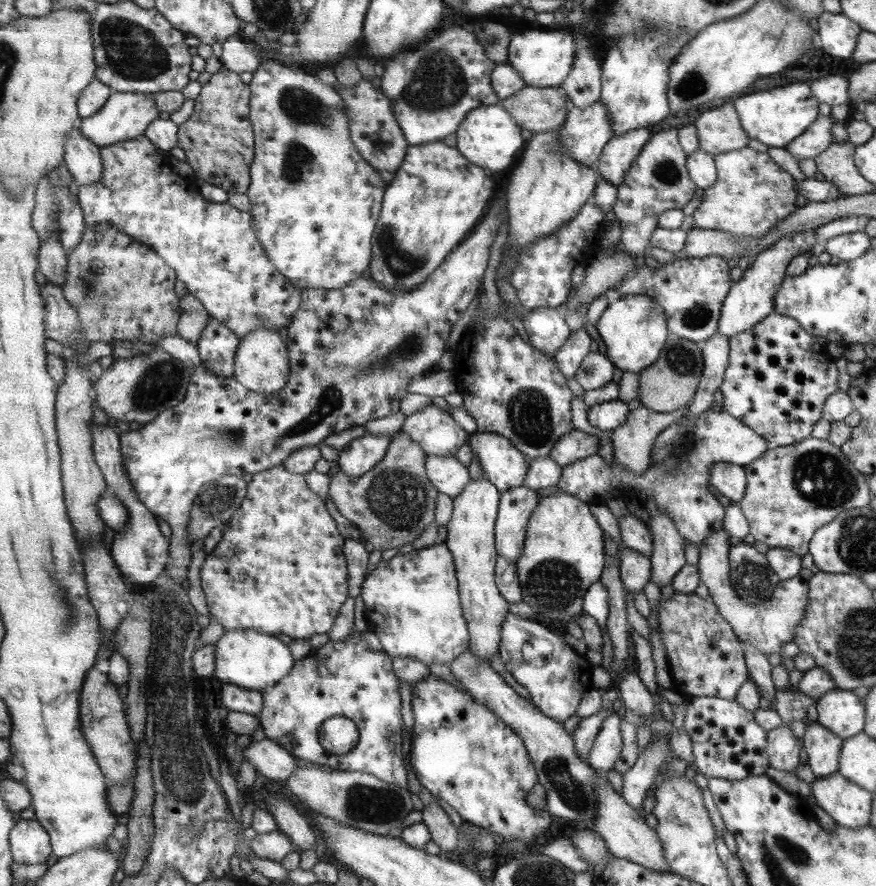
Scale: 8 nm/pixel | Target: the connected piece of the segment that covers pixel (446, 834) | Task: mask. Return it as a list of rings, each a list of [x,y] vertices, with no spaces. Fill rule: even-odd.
[[[433,803],[420,807],[420,812],[422,823],[428,827],[433,844],[437,844],[442,850],[456,852],[458,830],[443,809]]]

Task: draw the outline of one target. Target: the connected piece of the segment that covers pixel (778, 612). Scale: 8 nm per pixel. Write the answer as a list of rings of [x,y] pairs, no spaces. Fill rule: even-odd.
[[[723,529],[715,530],[711,536],[705,537],[704,542],[698,546],[699,559],[696,568],[703,586],[709,591],[709,598],[716,605],[719,613],[728,621],[735,631],[740,642],[745,642],[760,654],[768,657],[771,653],[779,653],[779,647],[783,642],[790,642],[796,636],[797,624],[808,608],[808,587],[807,582],[812,576],[809,569],[801,569],[796,577],[780,581],[773,590],[771,597],[763,602],[747,604],[738,598],[728,582],[729,566],[728,551],[730,537]]]

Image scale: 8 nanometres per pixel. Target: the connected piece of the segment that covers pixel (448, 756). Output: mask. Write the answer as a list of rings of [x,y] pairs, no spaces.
[[[429,674],[425,680],[411,686],[413,730],[408,756],[419,784],[434,798],[451,806],[464,822],[496,832],[504,841],[521,840],[528,843],[547,830],[549,814],[541,814],[543,809],[533,810],[525,802],[527,792],[535,784],[536,770],[531,766],[532,759],[527,758],[520,735],[464,690],[457,689],[434,675]]]

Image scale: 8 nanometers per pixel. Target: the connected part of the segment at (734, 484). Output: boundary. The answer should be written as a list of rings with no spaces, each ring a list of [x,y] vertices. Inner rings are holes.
[[[720,462],[713,465],[709,473],[713,488],[730,502],[738,503],[747,488],[747,472],[744,467]]]

